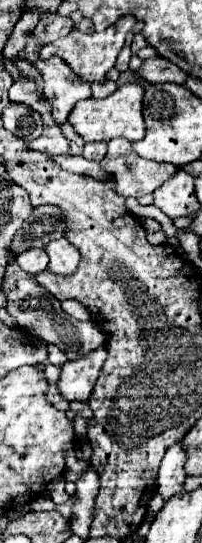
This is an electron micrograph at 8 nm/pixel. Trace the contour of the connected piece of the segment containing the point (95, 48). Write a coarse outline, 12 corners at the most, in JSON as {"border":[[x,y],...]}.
{"border":[[121,17],[101,33],[73,29],[45,45],[77,83],[105,83],[125,35],[137,21]]}

